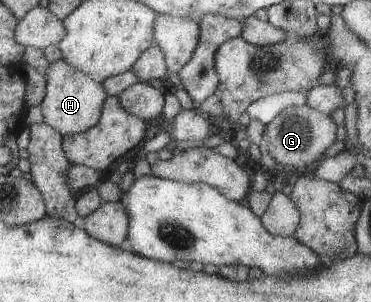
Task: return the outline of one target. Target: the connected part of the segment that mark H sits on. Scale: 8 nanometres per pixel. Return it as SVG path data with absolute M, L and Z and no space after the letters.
M62 58L52 63L49 63L42 70L45 79L45 92L40 102L40 111L42 112L43 122L48 124L53 130L56 130L60 135L77 134L95 126L99 120L101 107L107 93L104 91L100 82L94 81L88 74L82 73L74 66L68 65Z

